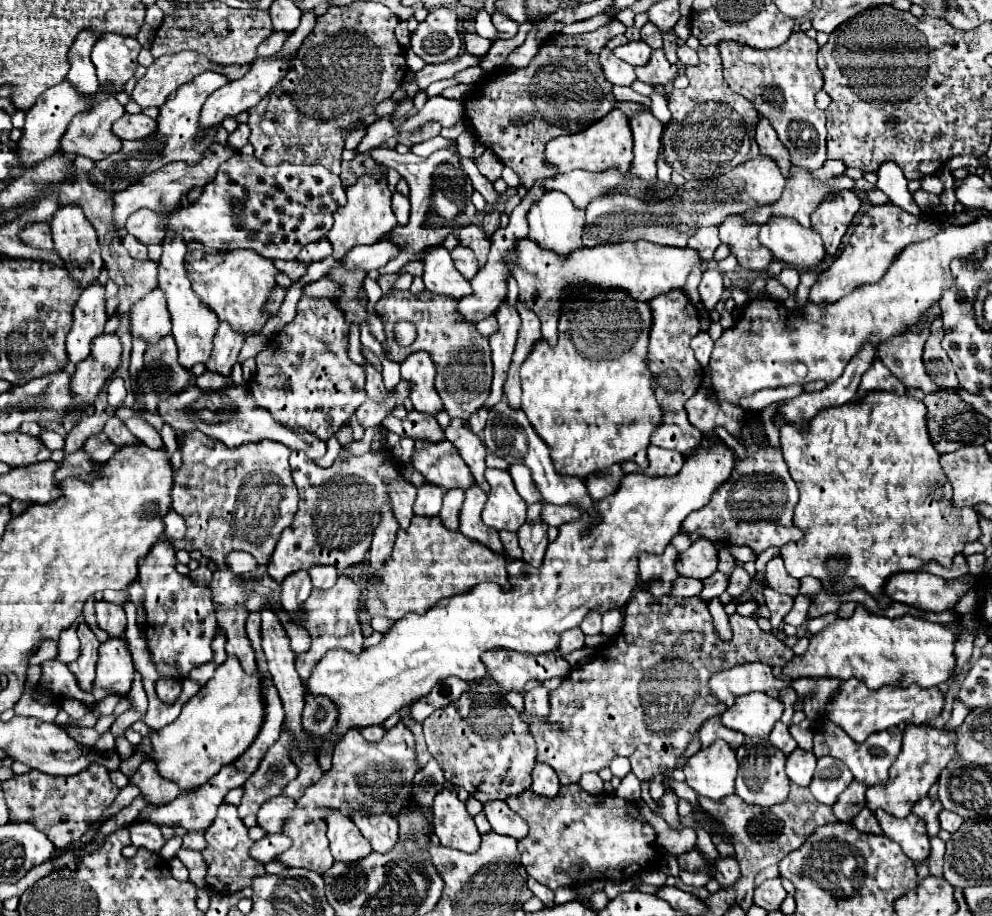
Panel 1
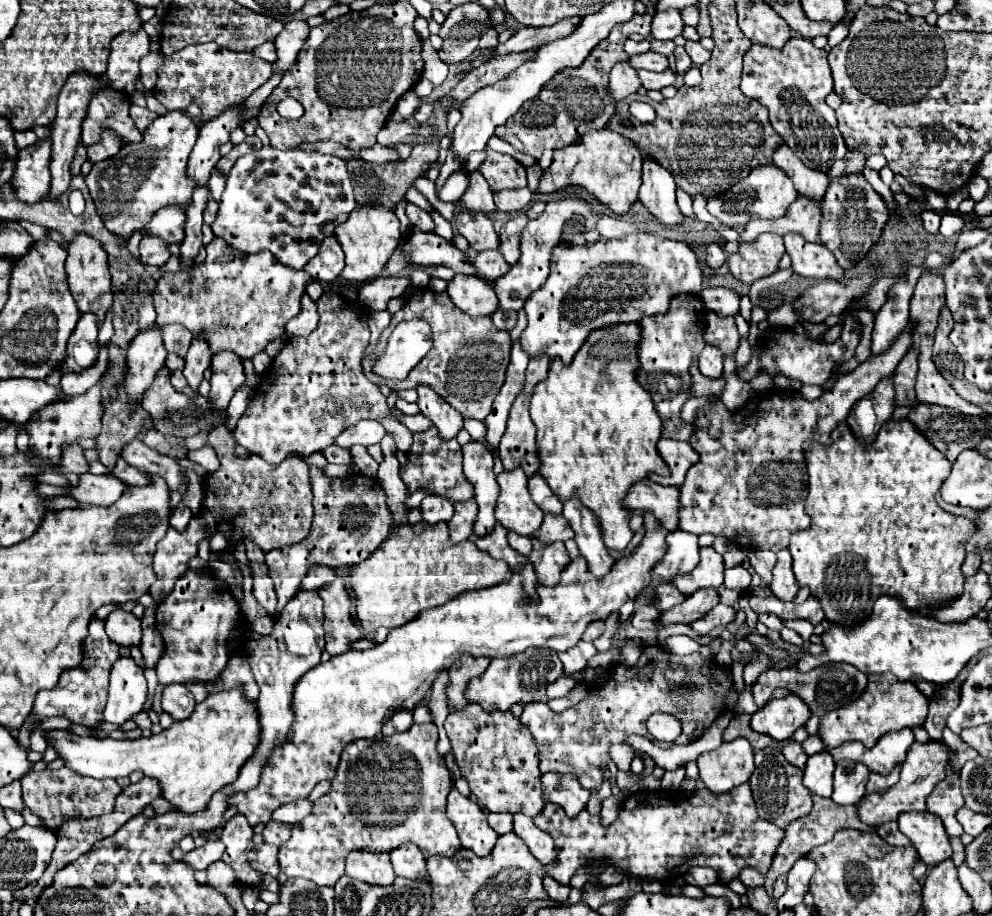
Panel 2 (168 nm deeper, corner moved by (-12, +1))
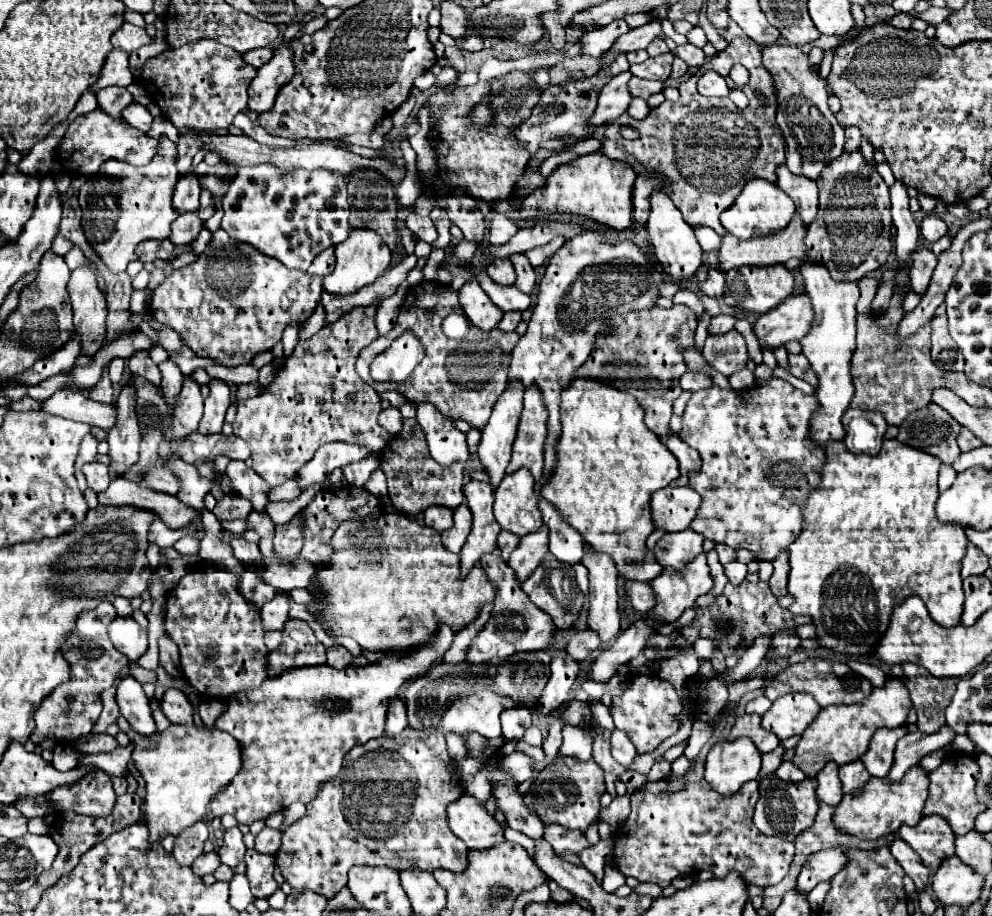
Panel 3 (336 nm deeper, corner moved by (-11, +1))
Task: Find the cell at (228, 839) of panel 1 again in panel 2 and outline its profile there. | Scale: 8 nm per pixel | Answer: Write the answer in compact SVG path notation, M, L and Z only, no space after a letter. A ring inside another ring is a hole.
M239 813L233 815L225 823L223 833L221 833L221 841L227 847L225 853L223 853L223 861L233 867L235 879L241 885L255 887L259 891L265 891L265 889L277 891L279 889L277 879L273 879L271 875L257 875L257 871L253 871L253 867L249 867L247 853L253 847L251 839L253 839L253 829L247 823L247 819L243 815L239 815Z

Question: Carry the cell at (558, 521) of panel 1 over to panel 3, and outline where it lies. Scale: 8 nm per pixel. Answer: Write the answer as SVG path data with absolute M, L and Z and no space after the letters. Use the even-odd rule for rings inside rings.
M540 527L540 531L532 535L524 535L520 539L520 547L512 551L508 559L508 567L512 567L518 583L524 583L528 575L540 565L542 557L548 553L548 527Z

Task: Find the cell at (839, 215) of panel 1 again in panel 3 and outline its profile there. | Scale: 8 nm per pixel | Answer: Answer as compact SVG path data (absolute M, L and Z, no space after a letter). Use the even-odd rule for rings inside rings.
M860 151L842 153L832 159L816 179L820 187L820 207L816 221L810 223L804 237L808 247L806 261L828 267L832 279L836 281L860 281L878 267L884 267L892 251L888 185L870 163L864 163L866 161ZM874 179L882 181L876 185Z

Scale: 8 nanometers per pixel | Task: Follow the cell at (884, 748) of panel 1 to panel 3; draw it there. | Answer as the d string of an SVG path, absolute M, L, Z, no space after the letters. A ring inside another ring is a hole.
M904 727L896 729L878 729L868 745L868 751L860 757L864 767L874 777L886 777L894 763L894 747L900 737L906 735Z

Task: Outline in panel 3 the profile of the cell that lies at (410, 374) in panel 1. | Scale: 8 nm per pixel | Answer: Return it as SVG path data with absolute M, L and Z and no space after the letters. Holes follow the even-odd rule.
M430 403L418 405L416 419L426 435L430 455L436 463L448 467L456 461L464 463L468 459L470 453L466 445L466 435L454 427L452 419L440 415L440 411L436 411L436 407L432 407Z

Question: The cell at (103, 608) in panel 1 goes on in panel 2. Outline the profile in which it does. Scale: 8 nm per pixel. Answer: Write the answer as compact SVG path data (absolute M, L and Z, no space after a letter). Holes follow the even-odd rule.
M123 609L111 611L105 619L105 629L109 639L113 639L117 645L139 645L141 641L141 621Z

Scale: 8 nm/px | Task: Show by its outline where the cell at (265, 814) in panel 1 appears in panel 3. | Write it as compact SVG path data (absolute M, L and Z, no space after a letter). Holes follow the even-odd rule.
M264 827L264 829L260 831L260 835L256 835L254 851L266 853L266 855L274 855L274 853L280 849L280 837L282 837L282 833L280 833L278 829Z

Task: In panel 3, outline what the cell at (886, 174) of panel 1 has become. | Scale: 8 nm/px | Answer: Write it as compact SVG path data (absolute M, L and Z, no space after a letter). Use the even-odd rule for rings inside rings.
M928 215L928 217L922 221L920 231L922 231L922 237L924 237L926 241L930 241L930 243L934 243L934 241L938 241L940 237L948 235L948 227L946 227L946 223L944 223L938 215Z

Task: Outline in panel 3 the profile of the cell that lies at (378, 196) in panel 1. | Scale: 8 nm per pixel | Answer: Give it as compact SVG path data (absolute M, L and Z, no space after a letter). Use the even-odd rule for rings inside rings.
M354 229L350 231L350 237L336 245L336 269L332 275L324 277L324 291L334 295L350 295L358 289L372 285L392 263L392 253L388 245L378 237L378 233L368 229Z

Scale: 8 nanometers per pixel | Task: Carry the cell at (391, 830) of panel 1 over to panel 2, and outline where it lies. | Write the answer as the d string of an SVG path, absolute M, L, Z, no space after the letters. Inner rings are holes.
M405 843L401 847L395 847L391 853L391 863L395 867L395 875L407 877L407 879L425 879L425 857L421 849L415 843Z

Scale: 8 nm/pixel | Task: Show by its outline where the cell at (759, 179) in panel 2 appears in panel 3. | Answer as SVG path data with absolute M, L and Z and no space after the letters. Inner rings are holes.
M754 179L750 181L742 193L738 195L738 199L722 213L722 225L728 233L736 235L738 239L752 239L752 237L760 237L760 235L768 235L774 231L782 231L784 227L788 227L788 223L794 217L794 203L788 195L784 195L784 191L778 189L778 185L772 185L764 179Z

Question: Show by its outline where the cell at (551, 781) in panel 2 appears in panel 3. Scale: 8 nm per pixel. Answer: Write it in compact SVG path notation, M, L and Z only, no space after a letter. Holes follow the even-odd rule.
M558 757L556 765L566 765L568 769L578 771L578 785L574 785L574 789L570 789L570 785L568 785L568 791L550 793L550 795L556 795L552 801L550 801L550 797L544 797L540 803L534 803L538 807L536 809L538 817L544 823L560 823L562 827L568 827L568 829L586 831L592 823L596 823L600 819L600 797L606 791L604 771L594 763L594 759L582 763L582 761L572 759L572 757Z

